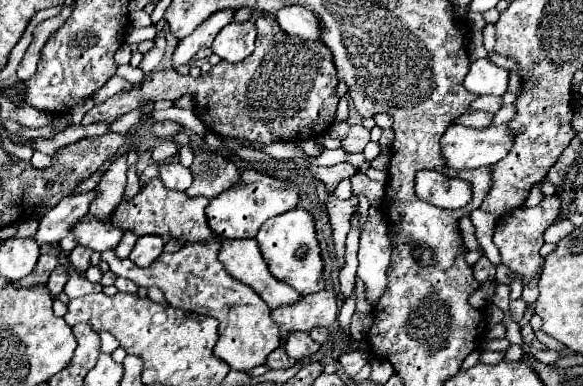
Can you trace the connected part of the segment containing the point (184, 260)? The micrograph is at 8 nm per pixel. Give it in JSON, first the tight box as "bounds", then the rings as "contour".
{"bounds":[101,242,281,370],"contour":[[[219,242],[185,244],[175,254],[163,252],[157,262],[147,268],[133,266],[129,258],[117,258],[113,250],[105,250],[101,254],[101,260],[109,264],[109,270],[115,276],[129,278],[137,286],[159,286],[165,294],[165,300],[173,306],[217,318],[219,340],[215,346],[215,356],[227,362],[231,370],[249,370],[263,364],[267,360],[267,354],[281,344],[279,328],[271,318],[271,308],[261,300],[261,296],[251,286],[229,276],[229,272],[217,258],[219,246]]]}

